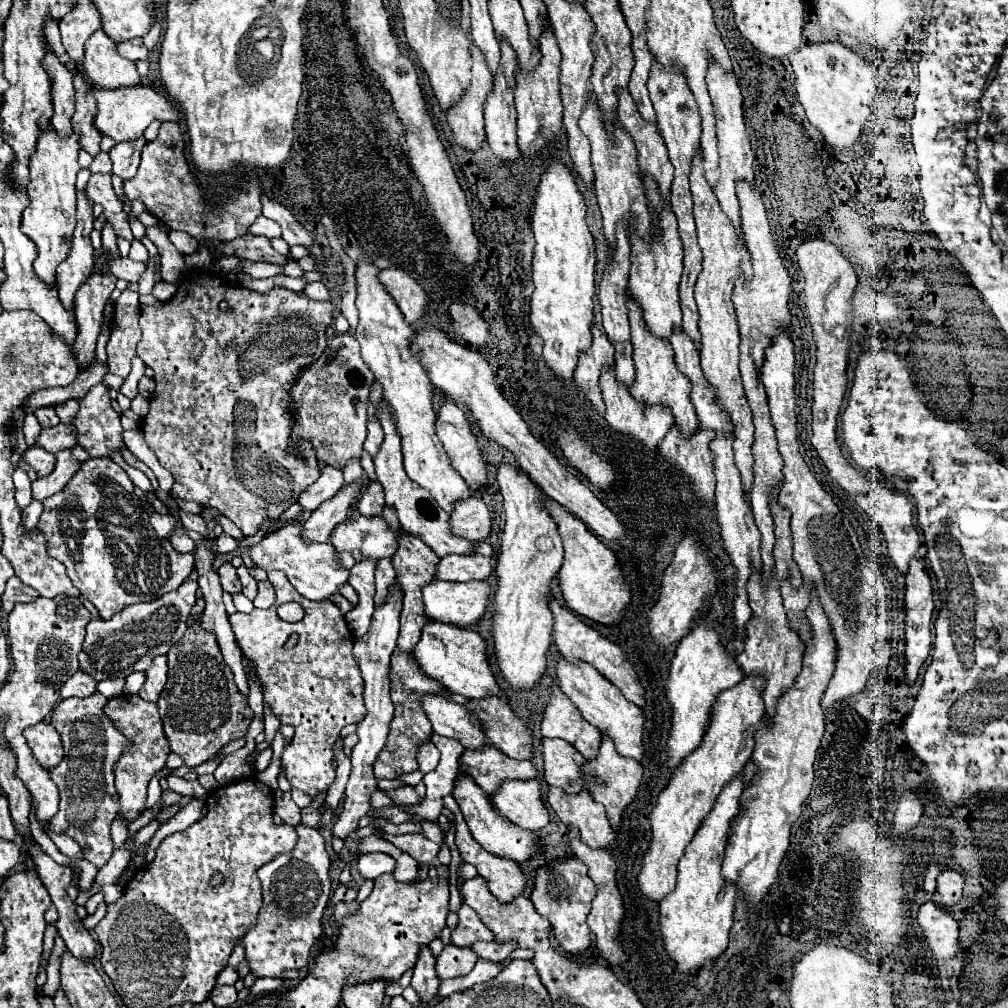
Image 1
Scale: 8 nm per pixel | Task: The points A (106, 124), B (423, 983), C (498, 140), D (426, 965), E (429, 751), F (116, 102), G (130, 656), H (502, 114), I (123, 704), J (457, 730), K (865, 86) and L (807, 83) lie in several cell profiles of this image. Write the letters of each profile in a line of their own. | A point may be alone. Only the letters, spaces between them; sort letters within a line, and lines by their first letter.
A F
B D
C H
E
G
I
J
K L

